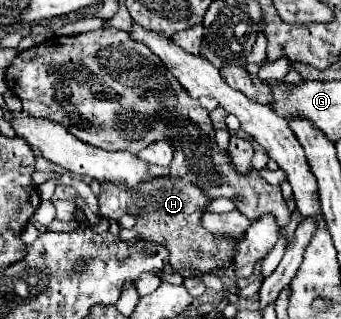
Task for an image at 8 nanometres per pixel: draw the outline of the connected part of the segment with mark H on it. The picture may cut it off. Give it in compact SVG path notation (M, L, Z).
M158 175L150 181L138 183L138 187L102 183L98 195L98 217L116 221L122 229L134 229L144 241L164 245L170 251L170 265L178 273L186 269L212 273L232 265L234 245L226 239L216 239L216 235L202 227L202 213L210 201L212 199L198 185L172 179L170 175Z

